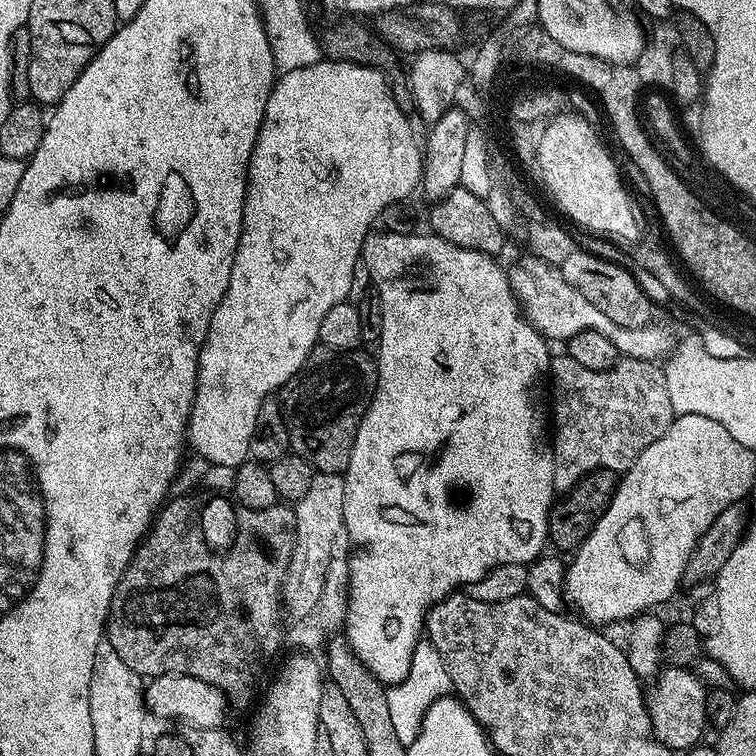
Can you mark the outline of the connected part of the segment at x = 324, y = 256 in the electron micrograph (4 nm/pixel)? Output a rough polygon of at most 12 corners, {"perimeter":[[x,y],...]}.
{"perimeter":[[385,73],[273,83],[187,443],[254,418],[424,174]]}

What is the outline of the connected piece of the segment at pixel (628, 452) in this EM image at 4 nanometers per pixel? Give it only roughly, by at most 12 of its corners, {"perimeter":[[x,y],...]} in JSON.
{"perimeter":[[550,360],[554,489],[618,474],[674,419],[663,367]]}

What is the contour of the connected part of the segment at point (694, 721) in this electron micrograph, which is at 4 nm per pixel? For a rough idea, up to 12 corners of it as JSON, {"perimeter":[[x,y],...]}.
{"perimeter":[[665,667],[646,696],[652,734],[673,753],[705,739],[708,688]]}

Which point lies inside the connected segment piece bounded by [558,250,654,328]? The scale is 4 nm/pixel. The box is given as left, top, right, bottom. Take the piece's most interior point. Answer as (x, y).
(609, 286)

